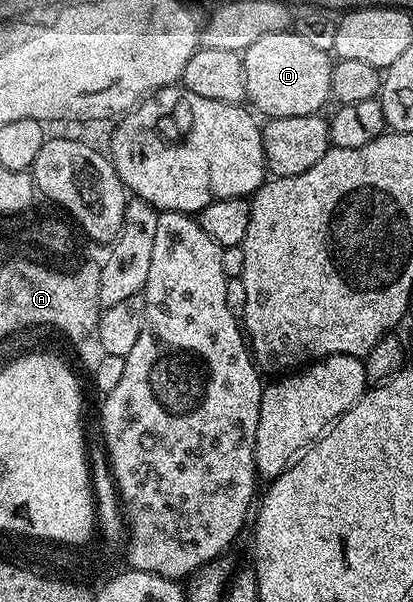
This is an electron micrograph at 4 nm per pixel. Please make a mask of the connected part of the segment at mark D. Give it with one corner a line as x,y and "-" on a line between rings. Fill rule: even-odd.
285,28
282,30
275,30
273,34
267,34
262,36
258,40
254,40
254,44
250,44
250,48
246,48
242,51
242,57
244,60
244,79
246,80
246,98
257,111
258,109
264,113
264,116
268,118
285,118
286,116
306,116
307,114
315,114
323,111
323,106
330,102
332,98
332,68
334,65
333,59
330,57
329,51
319,50
314,48
314,44
310,44
306,40
302,40
302,36
298,36
291,29

